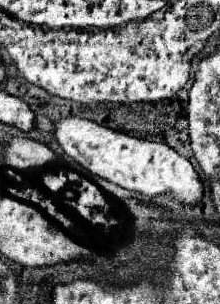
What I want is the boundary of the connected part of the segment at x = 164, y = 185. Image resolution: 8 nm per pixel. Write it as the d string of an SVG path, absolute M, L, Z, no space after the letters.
M67 116L67 118L55 120L53 126L55 126L53 136L69 158L73 158L85 170L89 170L121 188L141 192L151 198L167 192L167 194L173 194L179 202L185 202L187 206L197 204L203 196L201 180L199 180L197 172L193 170L191 162L187 158L179 156L167 144L133 138L129 134L105 128L93 120L77 118L77 116Z

